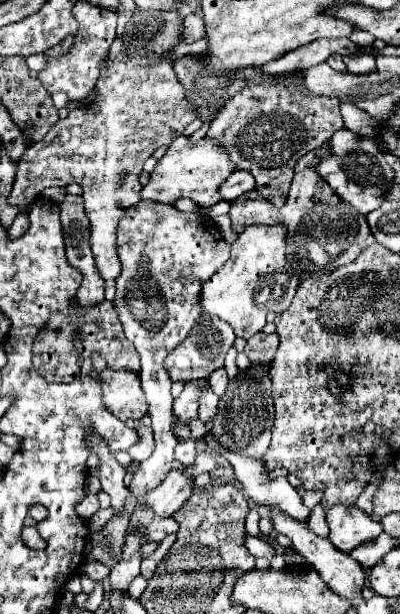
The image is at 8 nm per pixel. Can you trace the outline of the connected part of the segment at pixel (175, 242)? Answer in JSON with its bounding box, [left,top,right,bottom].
[108,201,230,591]

